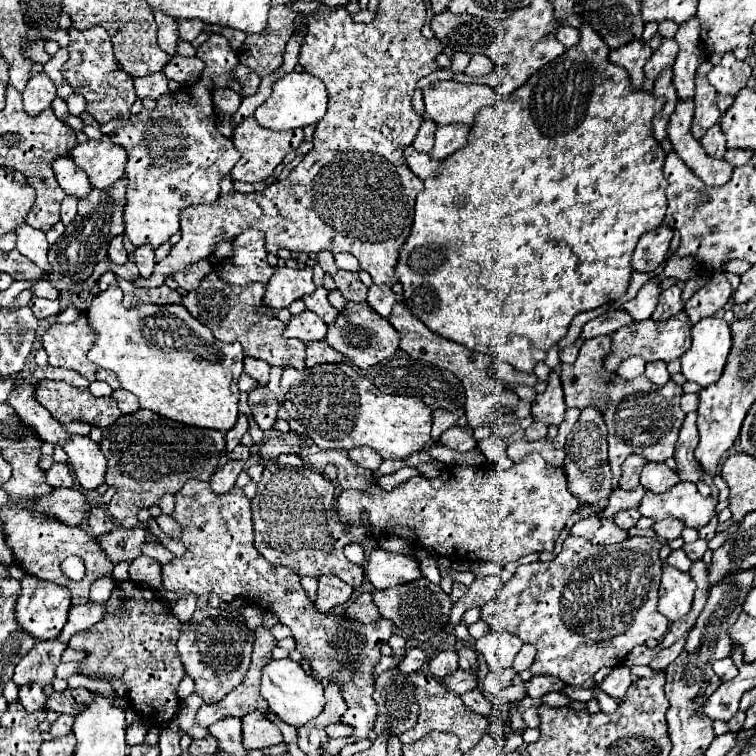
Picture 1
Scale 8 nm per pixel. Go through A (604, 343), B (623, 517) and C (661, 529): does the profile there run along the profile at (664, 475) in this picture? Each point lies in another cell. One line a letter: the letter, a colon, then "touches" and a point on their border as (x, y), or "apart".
A: touches (655, 461)
B: apart
C: apart

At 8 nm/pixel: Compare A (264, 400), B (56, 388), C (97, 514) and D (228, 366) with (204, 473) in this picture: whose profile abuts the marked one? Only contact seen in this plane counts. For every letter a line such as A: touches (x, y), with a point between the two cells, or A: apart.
A: apart
B: touches (113, 422)
C: touches (110, 516)
D: touches (181, 422)

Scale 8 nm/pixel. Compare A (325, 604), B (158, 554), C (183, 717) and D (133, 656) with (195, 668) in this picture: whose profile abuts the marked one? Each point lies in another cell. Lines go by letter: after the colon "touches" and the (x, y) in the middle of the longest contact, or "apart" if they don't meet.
A: apart
B: apart
C: touches (198, 696)
D: touches (178, 651)

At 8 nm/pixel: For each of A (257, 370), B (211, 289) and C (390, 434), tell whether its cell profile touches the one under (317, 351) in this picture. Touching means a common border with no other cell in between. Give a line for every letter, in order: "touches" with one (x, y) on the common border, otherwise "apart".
A: apart
B: touches (305, 356)
C: touches (325, 363)

